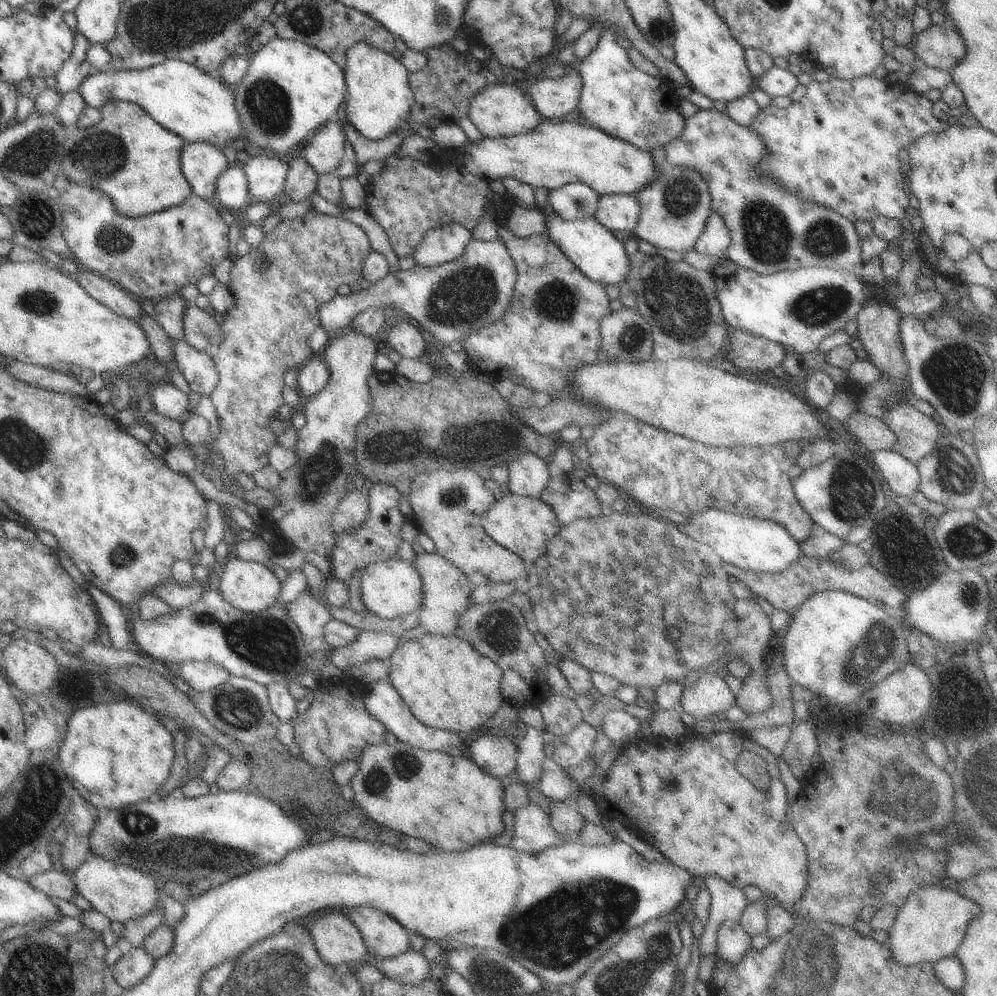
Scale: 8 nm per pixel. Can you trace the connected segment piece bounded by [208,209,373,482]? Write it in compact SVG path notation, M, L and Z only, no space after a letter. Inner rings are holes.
M314 209L292 221L281 221L272 232L265 234L260 247L251 247L250 252L240 257L230 270L228 285L236 306L226 316L221 325L223 341L211 353L219 373L219 382L209 397L218 413L220 434L218 440L208 441L211 458L220 466L219 471L229 481L236 482L240 472L254 475L260 468L269 465L267 451L278 440L269 428L269 422L278 416L278 408L285 402L282 391L284 374L290 368L300 370L314 357L309 346L311 335L320 327L317 313L319 309L337 296L339 286L351 285L363 278L363 265L373 252L366 232L360 227L338 218L318 214ZM259 257L268 258L270 266L264 271L256 268Z

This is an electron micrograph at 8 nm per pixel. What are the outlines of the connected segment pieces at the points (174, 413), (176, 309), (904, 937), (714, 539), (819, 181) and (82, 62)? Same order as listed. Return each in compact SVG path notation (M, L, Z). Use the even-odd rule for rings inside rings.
M163 380L152 389L153 408L162 416L174 421L190 410L189 396L168 380Z
M179 294L155 301L154 321L175 342L183 340L183 319L189 306L190 303Z
M938 883L911 892L900 908L886 943L890 946L892 958L904 966L934 964L956 955L968 925L974 916L978 918L980 912L980 906L972 902L972 899L960 896L956 890L944 889Z
M706 510L700 514L688 516L690 521L687 525L679 524L683 528L683 532L697 542L708 544L725 564L729 563L746 571L780 573L802 556L800 546L789 530L774 520L760 519L739 513L730 514L730 512L722 512L722 510Z
M873 74L864 76L862 78L856 78L852 80L846 80L846 79L837 79L834 77L831 77L830 81L827 82L818 82L816 80L813 80L810 85L807 86L807 92L806 95L800 100L800 102L793 102L791 106L789 106L786 109L778 109L776 106L770 105L767 108L764 108L762 110L762 113L756 118L756 121L752 124L752 130L757 131L761 138L763 139L763 143L769 146L769 150L771 151L769 153L768 157L765 157L763 159L763 162L757 167L757 171L761 175L770 175L777 183L779 183L782 187L784 187L787 191L790 191L791 193L795 193L801 198L804 198L805 200L808 200L810 202L814 202L814 204L818 204L818 206L824 206L824 208L828 208L828 210L834 210L834 212L838 212L840 216L844 216L844 218L847 218L848 220L851 220L853 223L858 222L858 220L869 220L873 221L875 218L878 218L878 216L885 216L888 218L896 218L896 220L904 220L904 218L914 218L919 214L919 211L917 209L917 206L914 203L913 197L911 196L911 193L907 190L906 185L904 184L905 177L903 176L902 171L902 163L900 159L898 159L898 152L902 150L902 148L906 148L914 142L914 140L918 140L920 136L924 136L924 134L928 133L935 133L935 132L942 132L943 130L949 129L949 124L946 121L941 121L939 119L936 119L934 117L934 114L932 113L932 101L929 98L926 98L926 95L920 95L918 93L914 93L912 90L904 90L904 87L898 86L898 92L894 92L894 88L890 85L887 78L876 78Z
M75 29L75 48L73 54L64 62L56 76L55 90L64 95L71 91L78 91L82 82L93 73L93 69L87 62L87 52L91 43L82 37Z

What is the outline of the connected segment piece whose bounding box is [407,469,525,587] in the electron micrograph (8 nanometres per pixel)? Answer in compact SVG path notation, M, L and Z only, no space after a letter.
M445 469L418 474L411 483L407 496L412 505L412 521L420 532L425 533L436 546L436 553L454 564L476 587L486 583L513 583L525 576L525 562L515 553L498 545L483 528L483 517L496 504L493 493L474 470L446 471Z

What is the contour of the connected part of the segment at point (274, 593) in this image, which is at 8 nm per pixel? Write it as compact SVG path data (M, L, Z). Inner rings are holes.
M229 557L221 566L219 574L219 592L228 604L234 608L247 612L260 614L270 607L278 605L278 596L280 595L279 576L274 574L268 566L260 564L258 561L245 561L235 557Z

